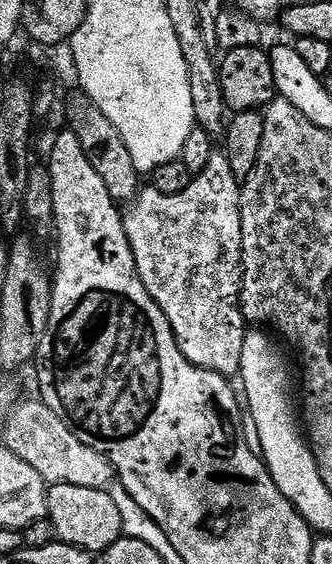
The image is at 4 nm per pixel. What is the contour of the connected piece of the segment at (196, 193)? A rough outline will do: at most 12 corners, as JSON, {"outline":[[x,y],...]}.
{"outline":[[223,151],[123,213],[179,349],[228,379],[249,332],[241,183]]}

